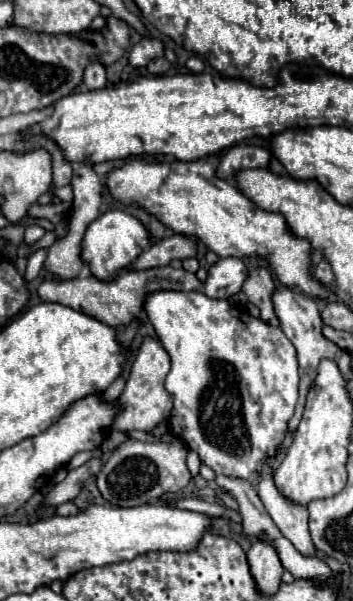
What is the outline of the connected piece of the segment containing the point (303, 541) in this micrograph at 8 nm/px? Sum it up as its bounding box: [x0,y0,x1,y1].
[259,456,315,556]

